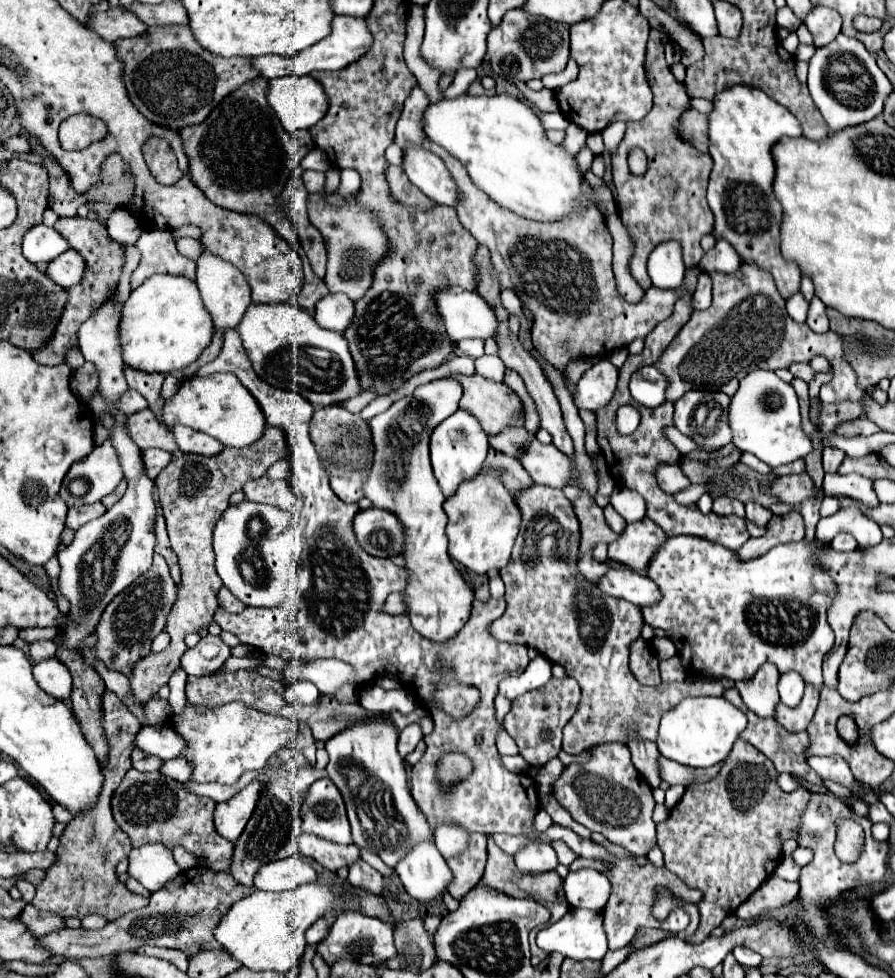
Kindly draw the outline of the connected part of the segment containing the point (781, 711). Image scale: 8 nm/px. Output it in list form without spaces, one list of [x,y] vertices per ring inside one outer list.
[[[807,685],[805,687],[805,697],[799,703],[799,707],[795,707],[795,709],[791,709],[791,707],[777,707],[777,721],[791,733],[805,731],[809,721],[813,719],[817,701],[819,701],[819,693],[811,685]]]

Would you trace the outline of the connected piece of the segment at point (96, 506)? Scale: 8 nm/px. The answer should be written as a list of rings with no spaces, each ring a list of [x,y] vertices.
[[[93,503],[93,505],[83,505],[83,507],[71,507],[67,513],[67,521],[65,527],[71,531],[77,531],[81,525],[85,525],[87,521],[101,517],[105,513],[105,507],[101,503]]]

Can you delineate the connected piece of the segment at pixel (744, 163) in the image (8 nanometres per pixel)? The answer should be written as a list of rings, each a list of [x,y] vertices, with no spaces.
[[[737,85],[725,89],[713,99],[713,103],[715,109],[709,113],[709,149],[715,165],[707,191],[707,201],[715,215],[711,235],[729,241],[741,261],[755,263],[769,271],[781,297],[787,299],[799,291],[801,271],[797,263],[783,259],[779,251],[783,211],[771,189],[775,177],[771,149],[781,137],[803,137],[801,123],[783,105],[771,101],[761,89],[753,87]]]

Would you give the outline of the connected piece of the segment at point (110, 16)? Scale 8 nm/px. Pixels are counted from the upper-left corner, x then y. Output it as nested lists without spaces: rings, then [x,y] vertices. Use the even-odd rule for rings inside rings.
[[[123,7],[109,9],[105,13],[93,13],[89,17],[87,27],[109,43],[115,43],[117,39],[125,39],[125,37],[139,37],[147,31],[147,25],[139,21],[135,13],[125,11]]]

